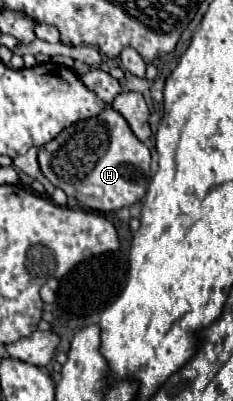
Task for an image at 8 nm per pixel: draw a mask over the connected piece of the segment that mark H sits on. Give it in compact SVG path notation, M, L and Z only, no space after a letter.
M110 105L98 117L80 121L46 143L38 151L38 163L54 187L74 197L80 207L100 213L138 203L150 183L150 149L136 139L126 119Z

